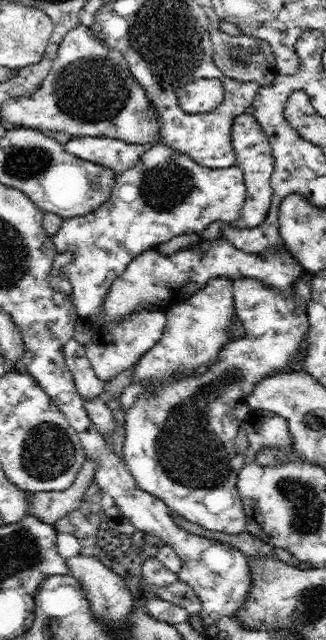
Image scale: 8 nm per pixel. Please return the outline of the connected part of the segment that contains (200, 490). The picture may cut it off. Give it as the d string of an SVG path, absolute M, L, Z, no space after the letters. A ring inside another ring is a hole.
M233 280L235 314L245 325L245 336L224 343L217 359L199 375L176 375L145 384L146 392L140 394L125 411L123 458L138 487L163 500L171 512L200 524L208 531L240 534L247 530L247 518L237 489L238 473L245 463L245 455L235 445L242 422L234 415L234 408L238 403L247 402L260 380L294 362L294 356L298 356L300 349L304 348L310 323L307 313L296 312L293 293L293 287L277 290L262 283L262 280Z

